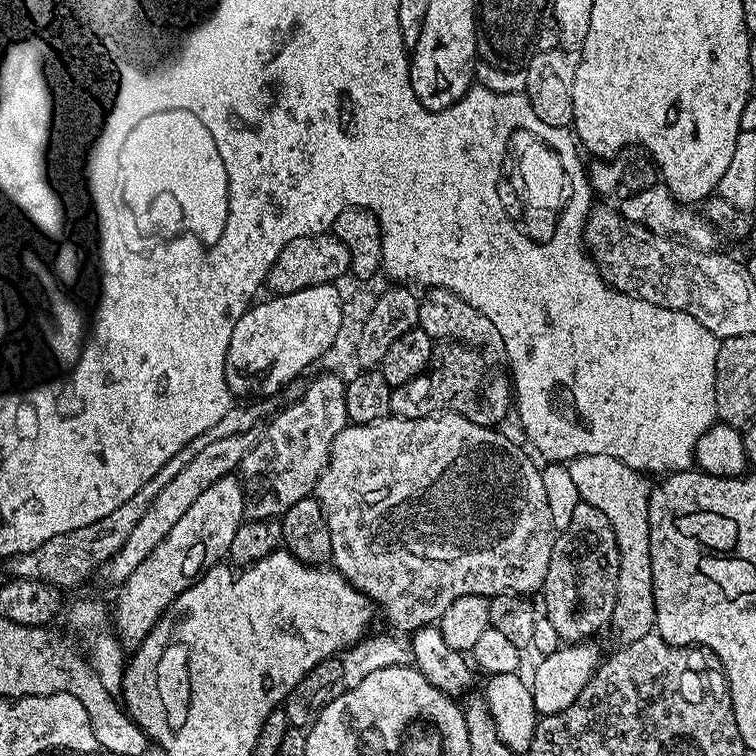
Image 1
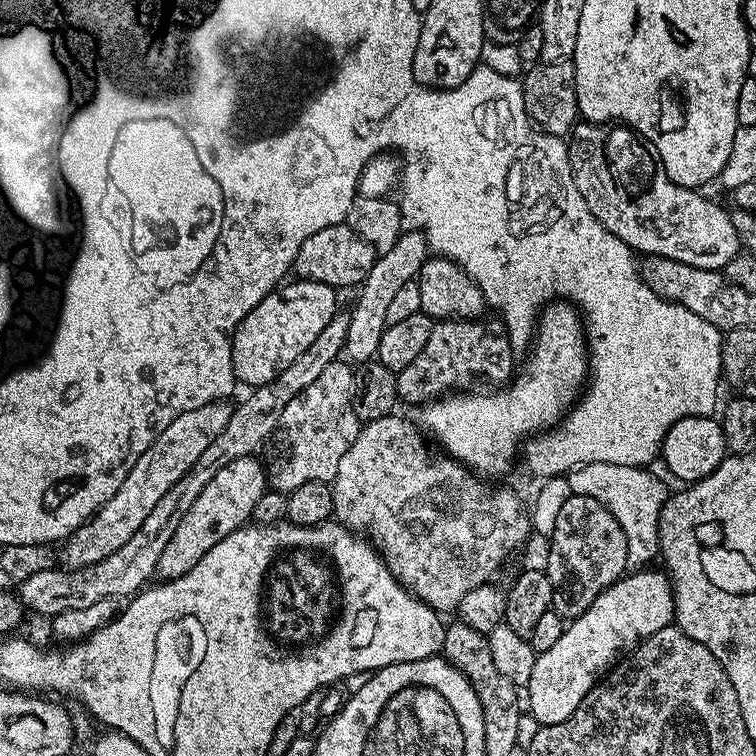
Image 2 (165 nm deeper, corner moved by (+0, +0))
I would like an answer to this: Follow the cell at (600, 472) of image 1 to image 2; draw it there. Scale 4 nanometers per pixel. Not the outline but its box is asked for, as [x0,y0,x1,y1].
[566,462,670,566]

